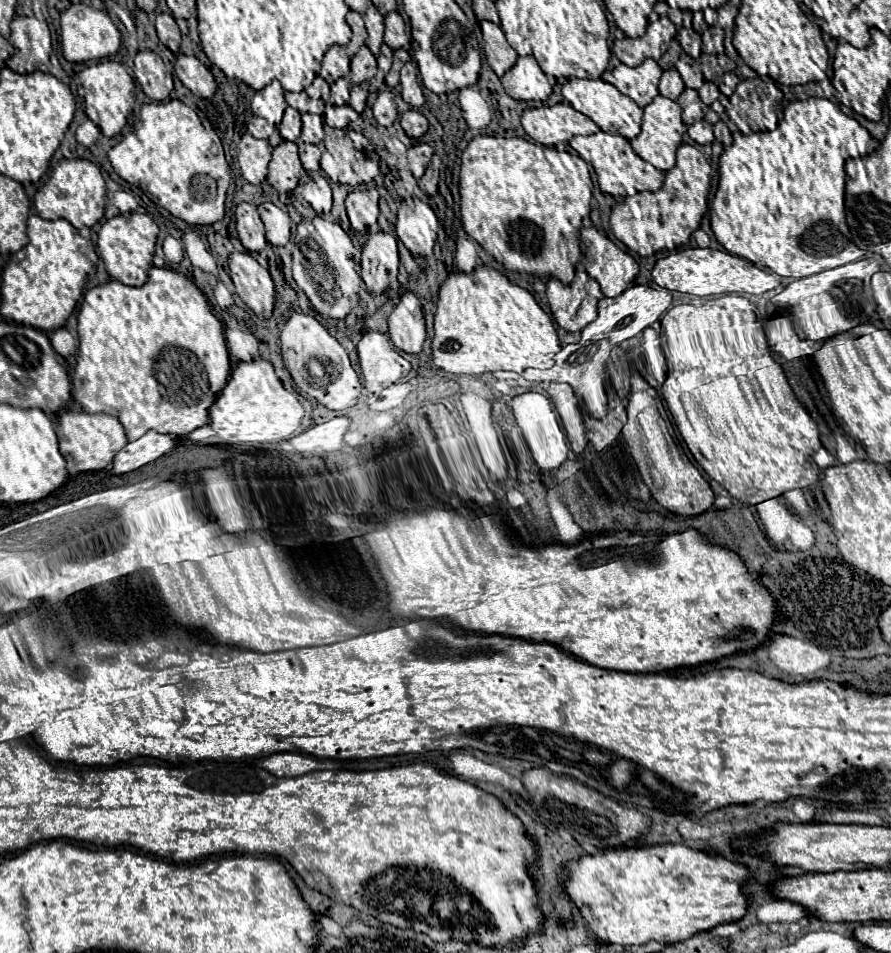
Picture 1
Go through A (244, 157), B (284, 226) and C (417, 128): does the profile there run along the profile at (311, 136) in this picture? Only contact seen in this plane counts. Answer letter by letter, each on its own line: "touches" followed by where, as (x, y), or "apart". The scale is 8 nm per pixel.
A: apart
B: apart
C: apart

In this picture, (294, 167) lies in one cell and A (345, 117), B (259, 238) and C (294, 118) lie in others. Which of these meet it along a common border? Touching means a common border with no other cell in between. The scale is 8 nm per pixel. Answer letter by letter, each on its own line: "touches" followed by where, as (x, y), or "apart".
A: apart
B: apart
C: touches (290, 140)

